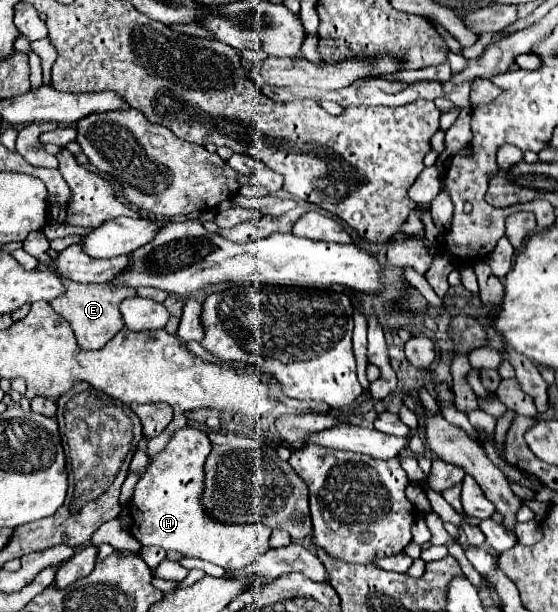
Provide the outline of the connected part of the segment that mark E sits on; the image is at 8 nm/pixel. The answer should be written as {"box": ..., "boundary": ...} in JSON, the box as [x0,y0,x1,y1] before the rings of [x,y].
{"box":[50,280,136,350],"boundary":[[[64,280],[66,284],[66,294],[60,296],[58,300],[52,300],[50,306],[72,326],[78,346],[84,350],[98,350],[102,348],[116,332],[124,328],[124,320],[120,314],[120,302],[126,298],[134,298],[136,290],[134,288],[112,288],[110,284],[78,284]]]}

